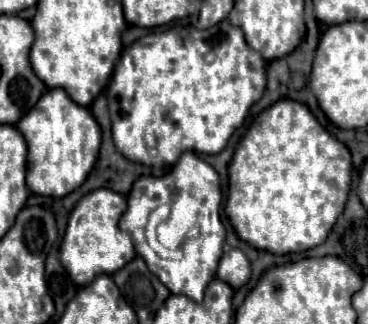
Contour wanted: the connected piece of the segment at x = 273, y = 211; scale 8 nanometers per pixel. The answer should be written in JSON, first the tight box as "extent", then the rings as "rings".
{"extent":[226,99,352,255],"rings":[[[280,99],[258,115],[256,123],[236,147],[228,169],[230,187],[226,215],[238,237],[256,249],[264,249],[274,255],[312,249],[324,243],[338,215],[344,211],[350,189],[350,171],[352,161],[348,147],[322,127],[306,105],[292,99]]]}

